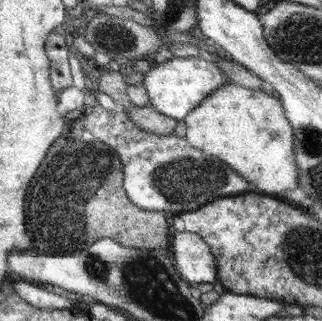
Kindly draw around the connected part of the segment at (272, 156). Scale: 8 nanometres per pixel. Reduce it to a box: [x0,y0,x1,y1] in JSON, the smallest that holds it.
[184,81,299,194]

